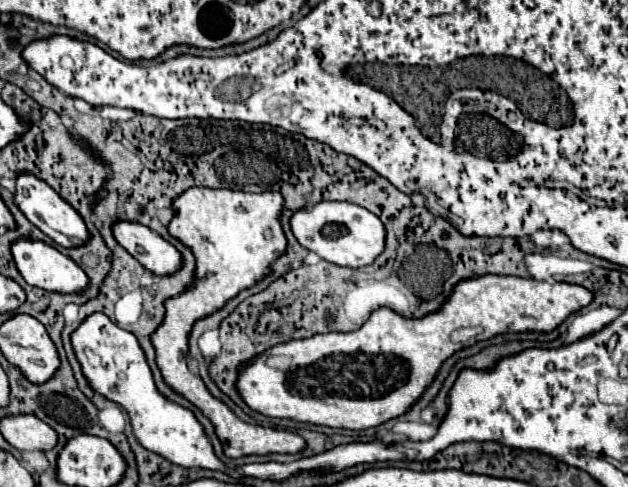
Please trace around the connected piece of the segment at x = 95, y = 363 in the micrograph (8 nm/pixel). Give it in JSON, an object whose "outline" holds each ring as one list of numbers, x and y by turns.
{"outline":[[105,314,89,316,71,336,77,360,81,362,83,374,89,384,103,394,105,398,121,404,129,418,133,432,141,446,147,450,161,454,169,462,183,468,209,468,214,471,224,471,223,462,215,456,213,444,207,438,203,426,195,418,195,414,171,400,167,400,155,386,151,368,147,364,145,352,141,350,137,338,113,324]]}

